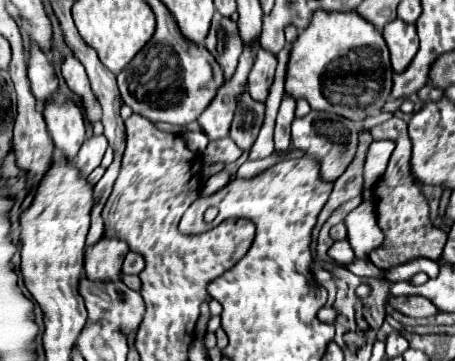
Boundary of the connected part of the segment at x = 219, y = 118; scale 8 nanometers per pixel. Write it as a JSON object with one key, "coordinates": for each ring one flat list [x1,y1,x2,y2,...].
{"coordinates":[[244,46,244,52,240,56,240,64,238,64,238,70,236,70,236,78,232,78,232,82,222,84,218,88,214,100,198,116,198,124,210,140,218,140,218,138,228,136,230,122,232,122,232,116,234,116,234,110,236,110,236,94,244,92,246,78,248,78,248,72,250,72,252,64,254,64,254,54,252,54,252,50,248,50]]}

